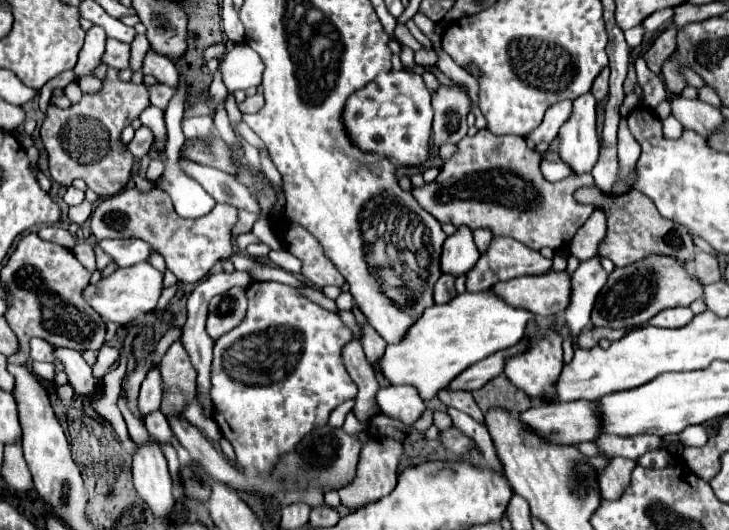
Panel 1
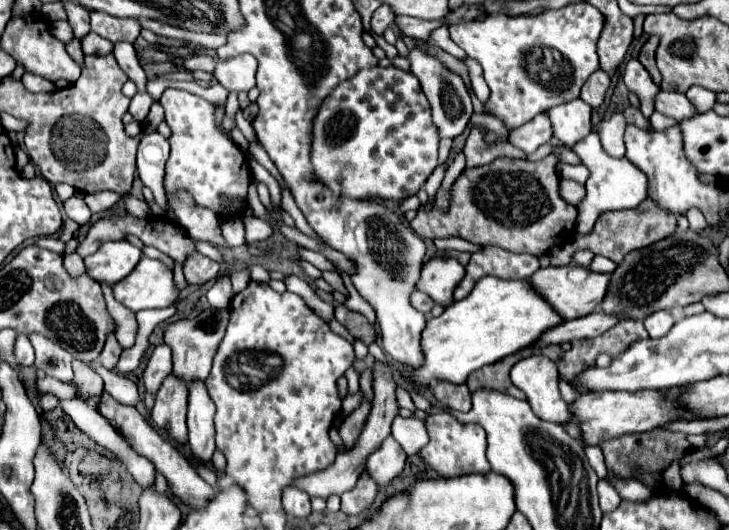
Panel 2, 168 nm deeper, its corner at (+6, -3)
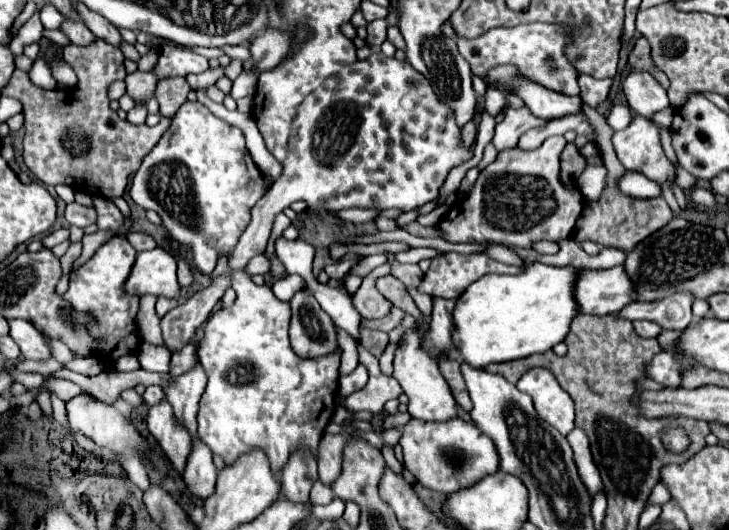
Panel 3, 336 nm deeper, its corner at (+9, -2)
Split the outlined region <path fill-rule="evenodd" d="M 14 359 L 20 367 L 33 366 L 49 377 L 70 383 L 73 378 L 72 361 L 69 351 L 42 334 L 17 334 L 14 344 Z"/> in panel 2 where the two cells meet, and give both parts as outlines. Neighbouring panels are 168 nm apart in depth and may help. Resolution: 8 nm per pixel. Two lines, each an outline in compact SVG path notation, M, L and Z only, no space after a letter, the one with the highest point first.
M32 333L26 336L33 346L34 365L37 370L44 371L46 375L58 381L70 383L73 378L72 361L74 358L69 351L65 351L65 348L42 334Z
M17 334L17 338L15 338L14 359L20 367L34 365L35 353L33 346L25 334Z

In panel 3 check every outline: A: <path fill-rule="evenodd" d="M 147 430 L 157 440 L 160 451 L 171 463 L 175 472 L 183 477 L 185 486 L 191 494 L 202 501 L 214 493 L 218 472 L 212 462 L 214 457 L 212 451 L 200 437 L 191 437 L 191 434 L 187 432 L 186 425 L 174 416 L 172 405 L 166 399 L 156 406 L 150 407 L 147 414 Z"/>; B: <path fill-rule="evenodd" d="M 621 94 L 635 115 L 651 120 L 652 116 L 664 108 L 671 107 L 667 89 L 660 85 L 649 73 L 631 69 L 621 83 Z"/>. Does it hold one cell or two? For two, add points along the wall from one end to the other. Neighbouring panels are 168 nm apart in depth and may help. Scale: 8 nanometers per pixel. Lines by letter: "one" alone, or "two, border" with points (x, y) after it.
A: two, border (191, 437), (189, 452), (181, 475)
B: one

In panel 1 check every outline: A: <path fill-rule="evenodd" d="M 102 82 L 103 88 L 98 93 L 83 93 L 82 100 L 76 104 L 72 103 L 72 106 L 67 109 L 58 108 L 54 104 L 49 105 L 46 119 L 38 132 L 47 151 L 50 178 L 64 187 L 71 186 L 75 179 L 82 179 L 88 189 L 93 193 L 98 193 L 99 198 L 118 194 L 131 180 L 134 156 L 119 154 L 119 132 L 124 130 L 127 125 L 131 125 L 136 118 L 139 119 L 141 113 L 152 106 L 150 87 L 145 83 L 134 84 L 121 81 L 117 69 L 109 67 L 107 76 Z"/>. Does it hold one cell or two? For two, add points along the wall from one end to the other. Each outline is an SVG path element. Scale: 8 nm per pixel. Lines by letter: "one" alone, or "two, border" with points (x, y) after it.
A: one

